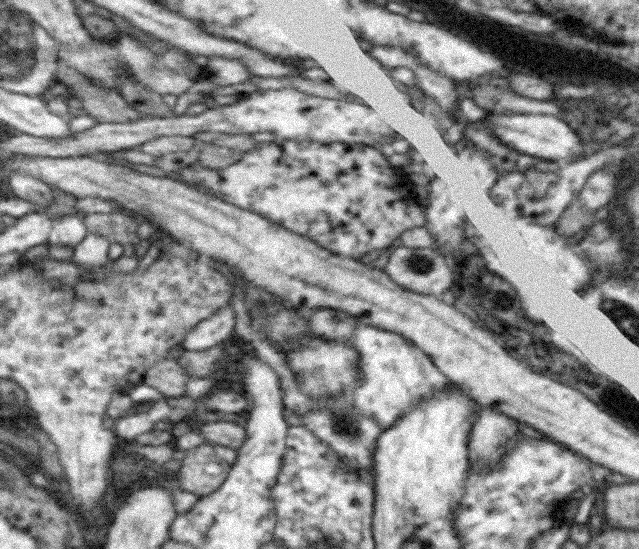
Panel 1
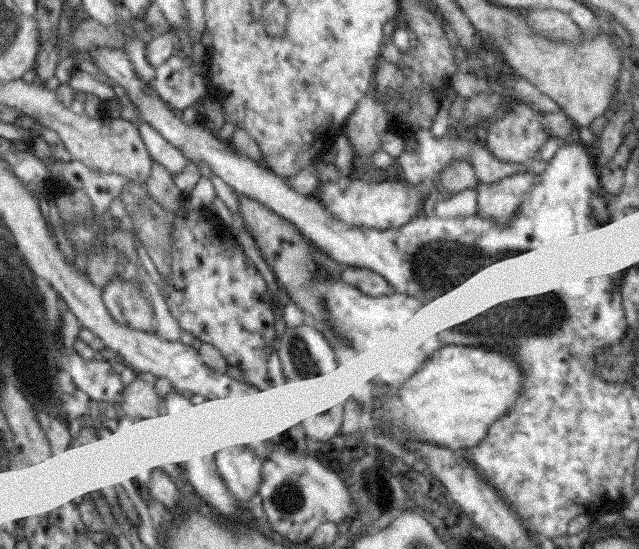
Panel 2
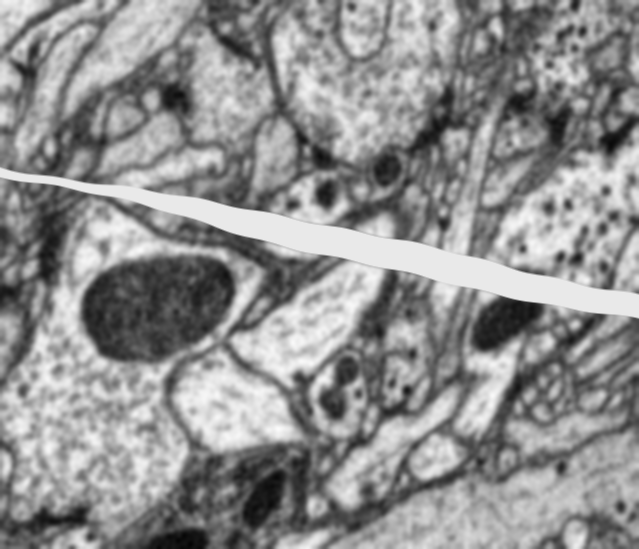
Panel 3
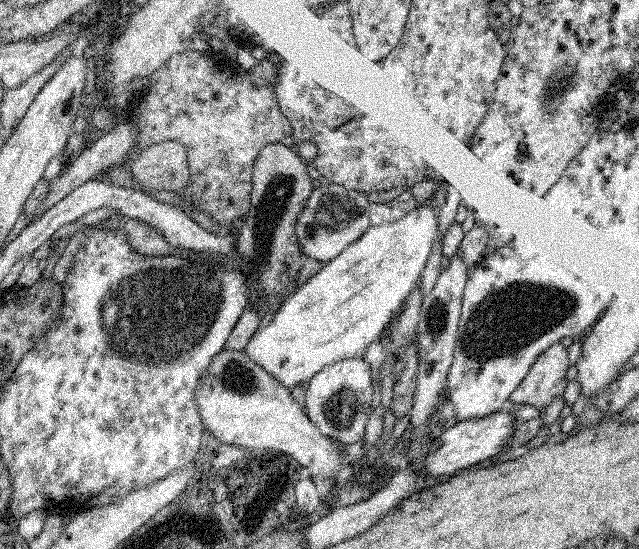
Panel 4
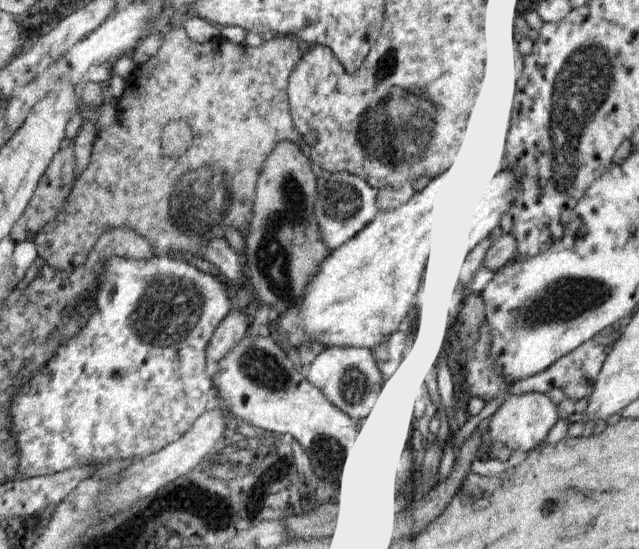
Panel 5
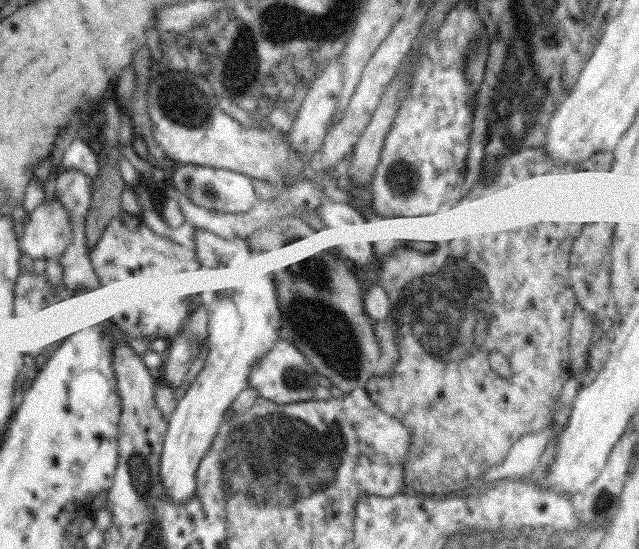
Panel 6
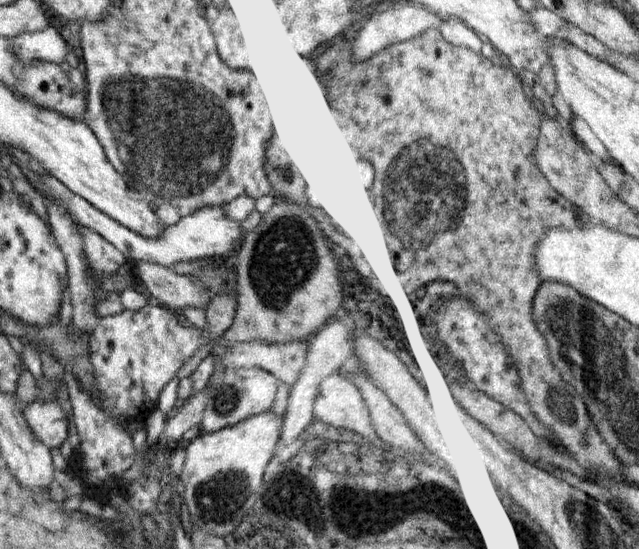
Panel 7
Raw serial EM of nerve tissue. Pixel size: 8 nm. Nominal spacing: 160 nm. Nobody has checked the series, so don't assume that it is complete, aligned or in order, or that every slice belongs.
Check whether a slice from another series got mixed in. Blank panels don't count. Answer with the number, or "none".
none

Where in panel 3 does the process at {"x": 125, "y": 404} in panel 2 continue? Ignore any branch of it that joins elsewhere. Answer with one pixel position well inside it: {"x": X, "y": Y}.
{"x": 570, "y": 432}

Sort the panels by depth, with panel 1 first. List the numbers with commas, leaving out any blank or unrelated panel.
1, 2, 3, 4, 5, 6, 7

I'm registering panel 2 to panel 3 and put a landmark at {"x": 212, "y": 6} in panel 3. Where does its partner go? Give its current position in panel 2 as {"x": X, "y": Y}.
{"x": 420, "y": 0}

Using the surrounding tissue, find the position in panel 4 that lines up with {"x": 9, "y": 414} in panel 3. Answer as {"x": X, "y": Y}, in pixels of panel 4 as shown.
{"x": 3, "y": 408}

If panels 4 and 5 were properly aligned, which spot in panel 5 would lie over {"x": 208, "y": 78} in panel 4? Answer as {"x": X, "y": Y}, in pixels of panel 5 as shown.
{"x": 212, "y": 61}

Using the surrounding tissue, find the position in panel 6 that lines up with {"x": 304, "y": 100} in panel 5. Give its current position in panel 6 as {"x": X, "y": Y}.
{"x": 404, "y": 442}

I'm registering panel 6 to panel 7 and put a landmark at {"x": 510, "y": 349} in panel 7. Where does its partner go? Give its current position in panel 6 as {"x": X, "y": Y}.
{"x": 441, "y": 130}

